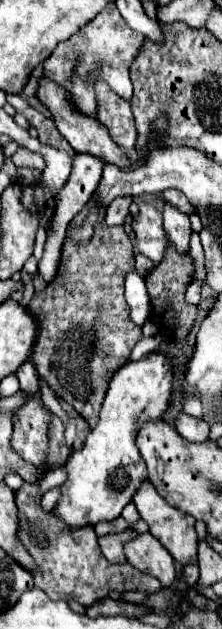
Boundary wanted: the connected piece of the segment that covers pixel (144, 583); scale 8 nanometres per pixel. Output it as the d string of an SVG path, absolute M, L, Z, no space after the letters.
M24 484L16 492L16 506L20 514L20 540L40 566L40 574L34 576L36 586L42 588L52 600L64 600L64 602L74 600L88 608L96 600L106 598L112 590L158 592L162 588L154 576L148 576L138 568L132 568L132 564L128 562L112 564L104 560L94 528L70 530L70 528L64 528L64 524L60 524L52 514L32 516L32 512L44 512L40 508L40 498L42 494L38 492L38 484Z

